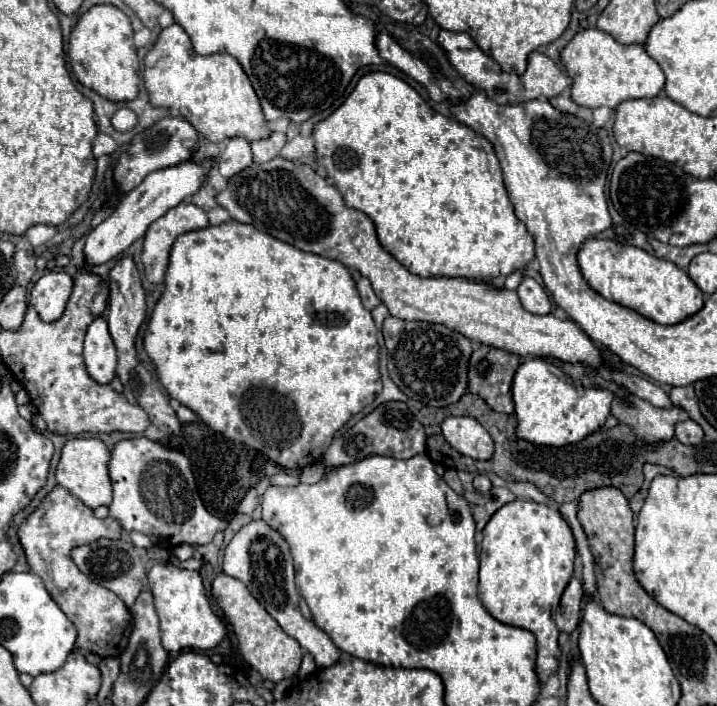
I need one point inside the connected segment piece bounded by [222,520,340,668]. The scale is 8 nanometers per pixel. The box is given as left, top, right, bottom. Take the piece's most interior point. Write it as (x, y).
(258, 555)

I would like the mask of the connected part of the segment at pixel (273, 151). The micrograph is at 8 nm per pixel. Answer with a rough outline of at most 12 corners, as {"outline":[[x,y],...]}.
{"outline":[[270,132],[268,138],[252,142],[254,162],[276,158],[286,134]]}

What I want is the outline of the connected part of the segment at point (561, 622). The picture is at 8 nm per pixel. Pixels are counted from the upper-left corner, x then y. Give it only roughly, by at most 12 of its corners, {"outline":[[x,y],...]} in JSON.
{"outline":[[572,578],[556,610],[556,626],[570,634],[580,622],[582,582]]}

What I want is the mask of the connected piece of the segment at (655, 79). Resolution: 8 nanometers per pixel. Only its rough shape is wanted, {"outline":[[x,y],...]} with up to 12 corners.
{"outline":[[598,28],[560,52],[572,100],[616,108],[666,82],[640,44]]}

